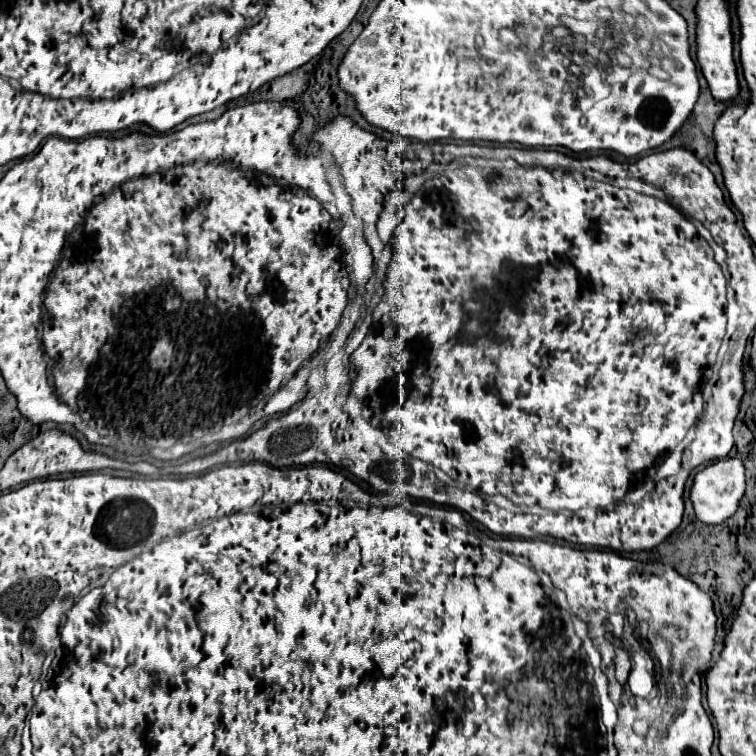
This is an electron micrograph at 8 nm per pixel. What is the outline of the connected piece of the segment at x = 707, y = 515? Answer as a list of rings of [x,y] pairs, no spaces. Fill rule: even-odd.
[[[727,457],[713,465],[703,467],[695,475],[695,481],[691,487],[691,501],[695,507],[697,519],[707,525],[723,523],[727,517],[731,517],[737,511],[737,505],[739,505],[743,493],[745,493],[745,467],[737,457],[733,457],[733,459]]]

